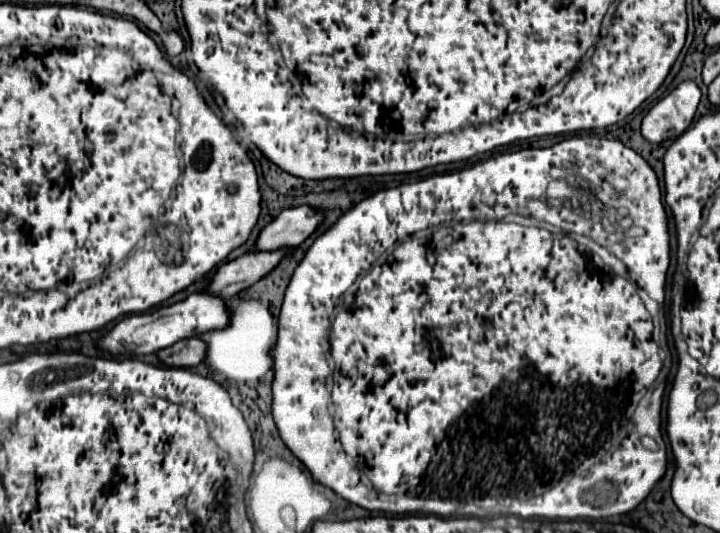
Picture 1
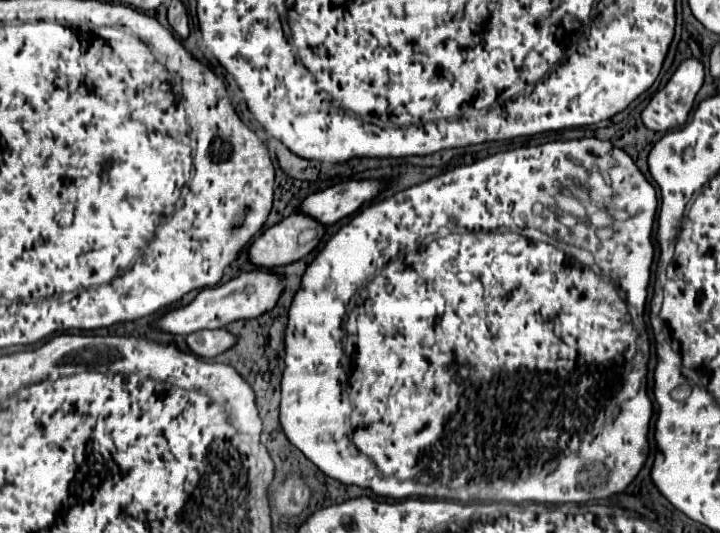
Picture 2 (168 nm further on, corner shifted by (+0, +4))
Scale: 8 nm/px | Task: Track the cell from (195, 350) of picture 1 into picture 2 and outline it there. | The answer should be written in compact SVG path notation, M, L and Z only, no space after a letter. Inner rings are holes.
M225 328L219 330L197 330L187 336L187 344L193 354L201 358L215 358L237 344L237 336Z

